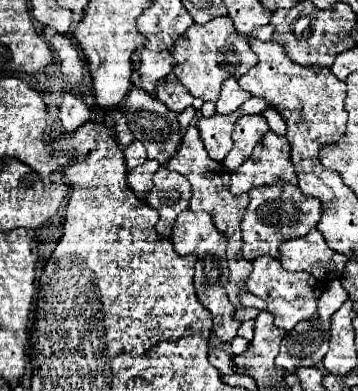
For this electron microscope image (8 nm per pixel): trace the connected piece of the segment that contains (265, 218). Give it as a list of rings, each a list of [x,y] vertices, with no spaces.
[[[276,181],[272,185],[252,187],[248,191],[248,197],[250,203],[242,217],[242,239],[244,239],[242,255],[246,261],[254,261],[256,257],[262,255],[270,255],[278,259],[280,245],[284,241],[304,237],[312,227],[318,225],[322,217],[322,201],[304,195],[296,185],[288,181]]]

